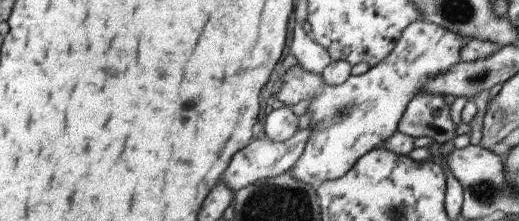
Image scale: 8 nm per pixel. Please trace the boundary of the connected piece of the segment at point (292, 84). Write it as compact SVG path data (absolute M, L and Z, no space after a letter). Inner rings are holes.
M421 19L412 21L400 31L395 45L383 59L361 75L349 74L340 84L329 85L321 80L320 74L308 72L299 65L288 68L275 83L275 93L272 97L275 96L277 101L281 101L282 107L288 108L299 101L309 101L305 113L309 115L308 127L311 129L297 161L287 172L300 182L312 186L345 175L357 159L375 146L381 146L397 131L398 121L407 103L432 77L445 73L460 61L460 51L467 40L467 37L463 39L447 28Z

